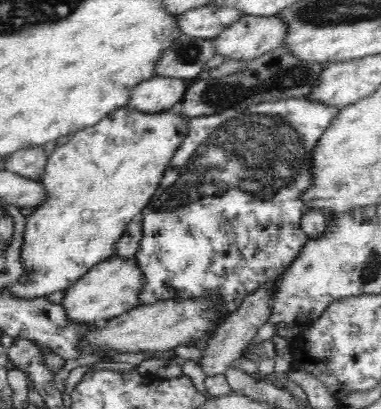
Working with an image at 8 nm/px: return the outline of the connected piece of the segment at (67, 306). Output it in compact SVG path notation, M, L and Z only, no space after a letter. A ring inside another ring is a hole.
M111 257L107 261L102 260L81 279L77 279L73 285L69 285L68 289L64 291L65 297L61 302L61 308L65 310L65 316L71 324L97 325L137 307L141 287L141 274L139 274L139 268L135 266L135 260L123 261Z

